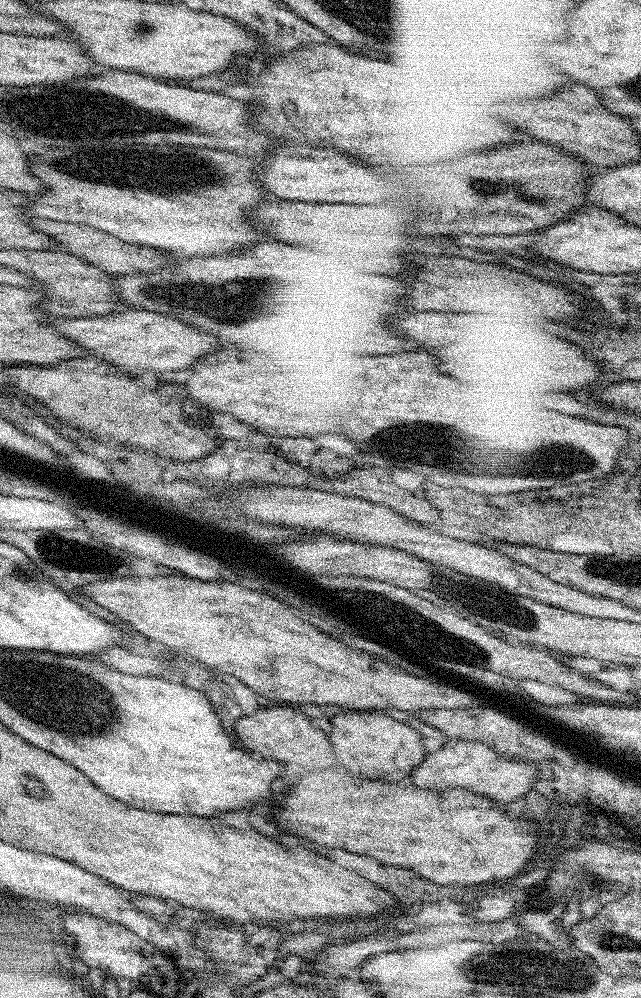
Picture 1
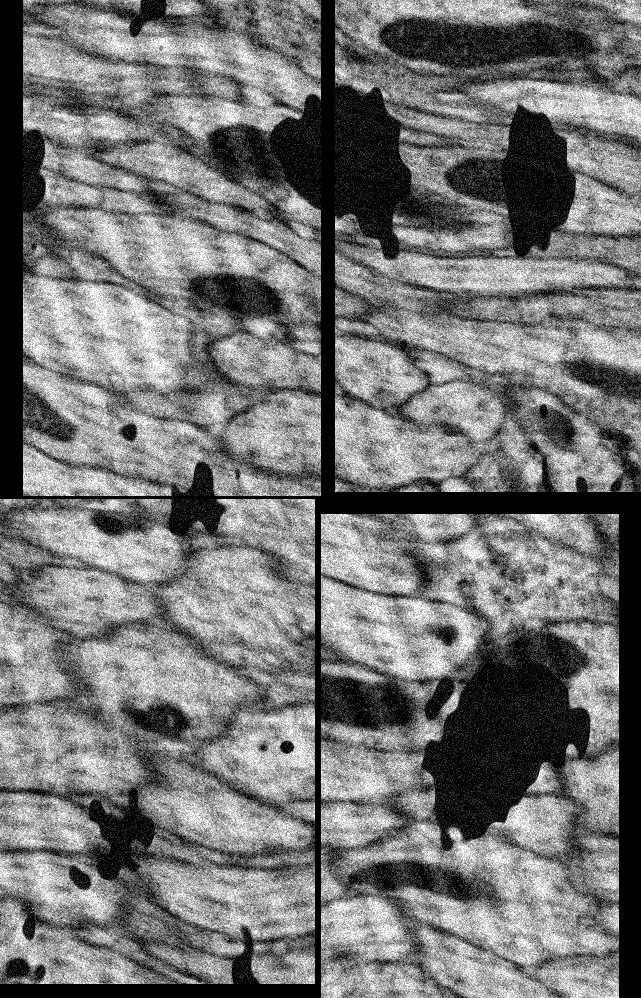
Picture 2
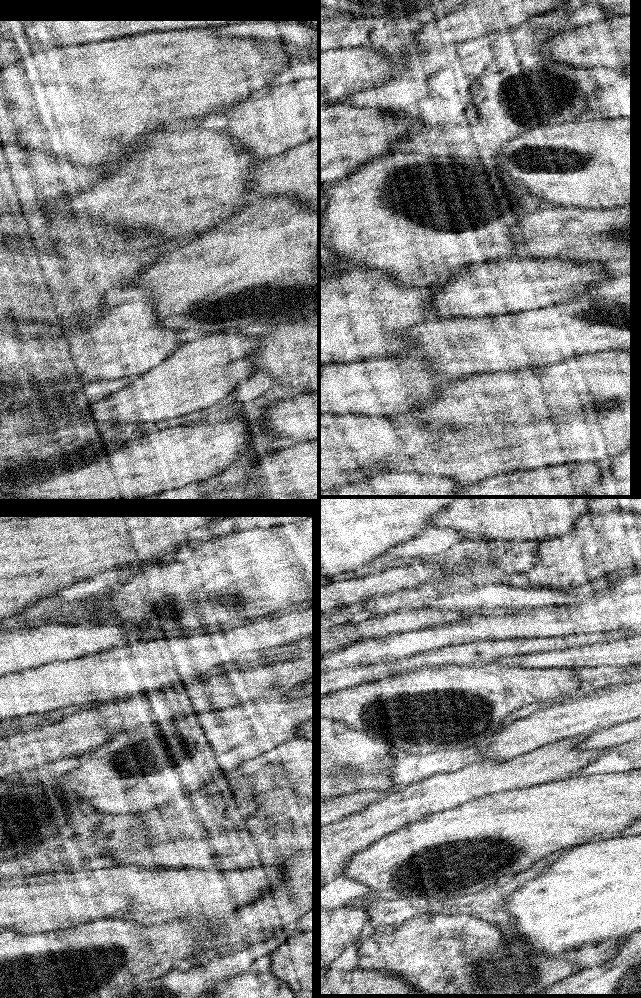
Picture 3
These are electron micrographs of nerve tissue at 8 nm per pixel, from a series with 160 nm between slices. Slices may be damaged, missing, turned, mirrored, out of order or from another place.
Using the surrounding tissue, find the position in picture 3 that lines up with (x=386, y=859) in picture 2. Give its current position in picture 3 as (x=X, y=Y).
(x=587, y=394)

